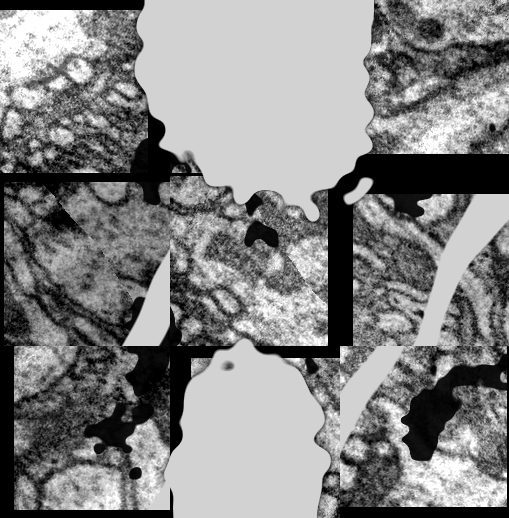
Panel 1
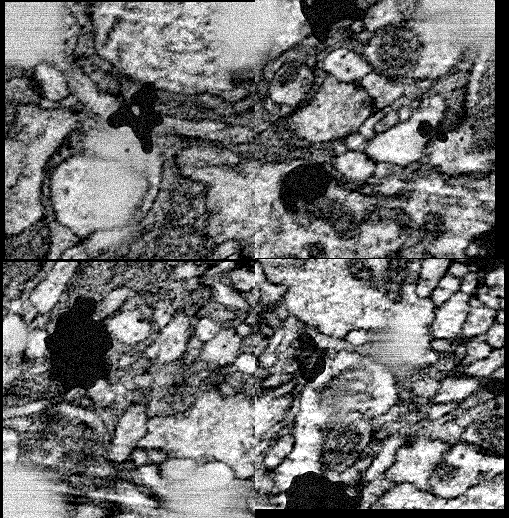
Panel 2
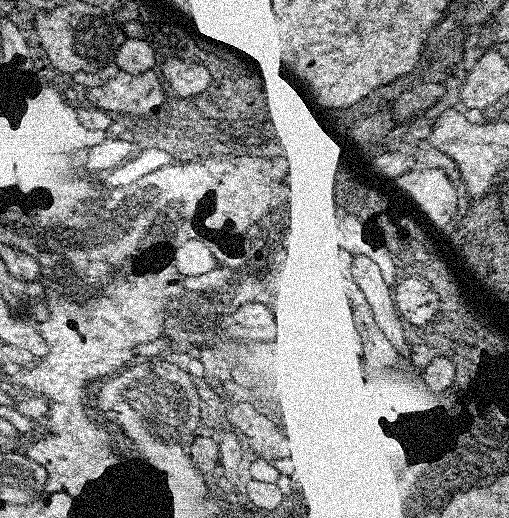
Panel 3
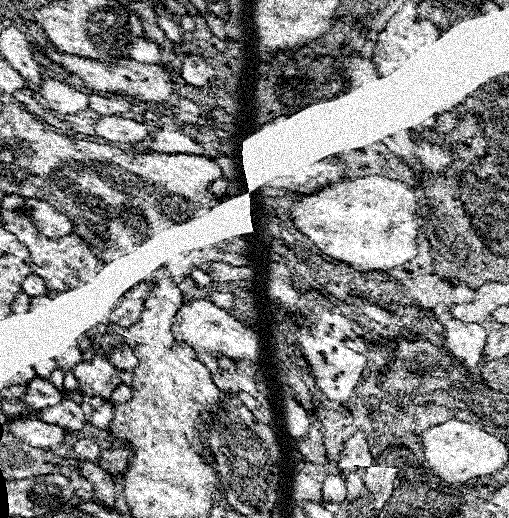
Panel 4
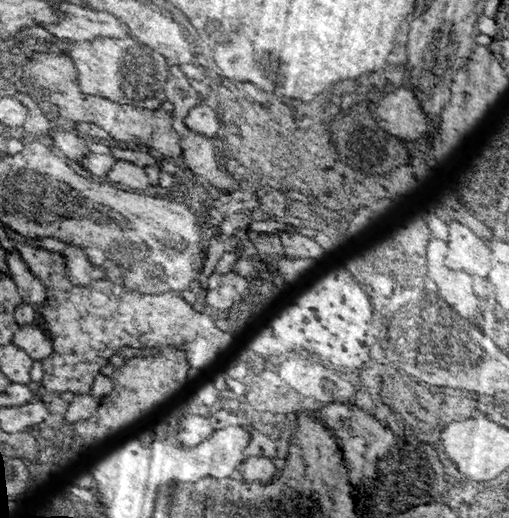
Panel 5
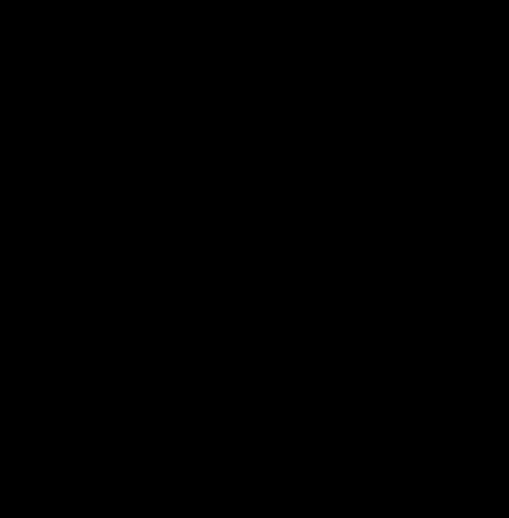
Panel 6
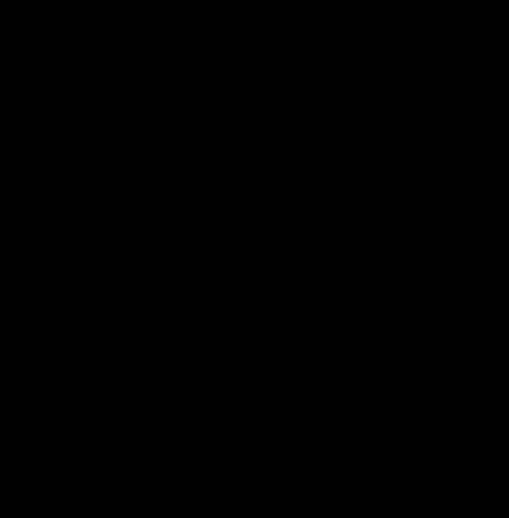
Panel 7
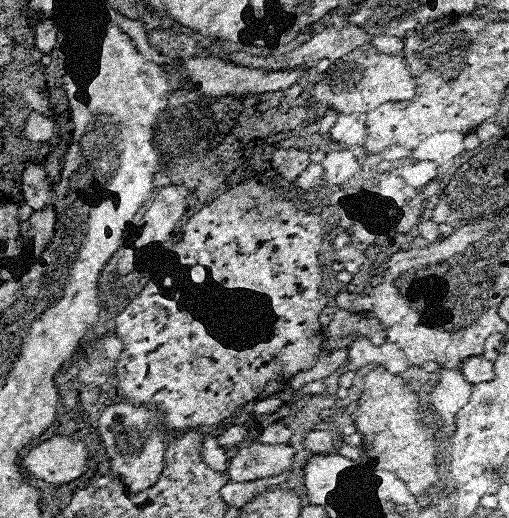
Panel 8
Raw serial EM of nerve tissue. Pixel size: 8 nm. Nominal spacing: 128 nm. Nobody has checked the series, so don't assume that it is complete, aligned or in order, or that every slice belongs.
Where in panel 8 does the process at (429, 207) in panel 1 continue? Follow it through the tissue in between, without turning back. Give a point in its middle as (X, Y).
(166, 212)

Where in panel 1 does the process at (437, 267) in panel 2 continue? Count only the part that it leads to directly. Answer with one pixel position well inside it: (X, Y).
(230, 304)

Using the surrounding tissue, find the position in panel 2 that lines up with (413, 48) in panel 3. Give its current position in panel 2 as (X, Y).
(127, 37)

